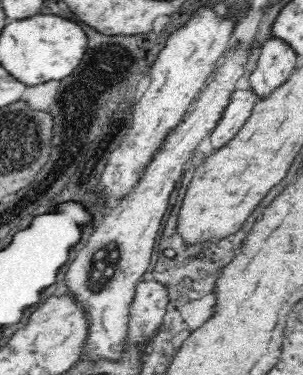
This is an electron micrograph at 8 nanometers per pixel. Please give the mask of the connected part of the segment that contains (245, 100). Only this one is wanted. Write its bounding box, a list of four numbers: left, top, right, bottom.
[210,89,260,149]

